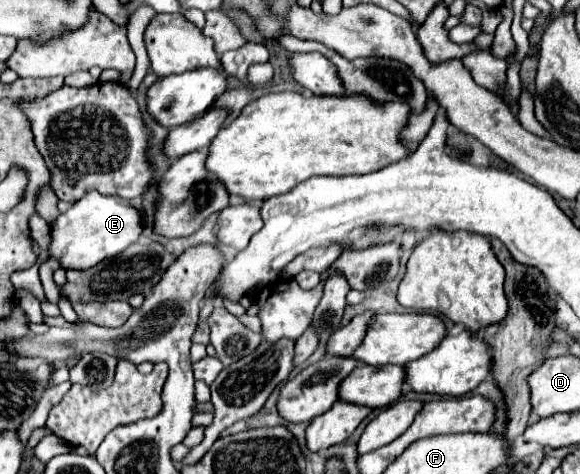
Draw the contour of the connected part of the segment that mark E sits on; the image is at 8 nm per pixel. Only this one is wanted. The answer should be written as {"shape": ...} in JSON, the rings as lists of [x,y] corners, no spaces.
{"shape":[[[87,193],[81,201],[73,203],[59,219],[51,225],[51,247],[49,253],[65,269],[89,269],[103,259],[119,255],[123,249],[133,245],[143,231],[141,213],[125,199],[115,195]]]}

